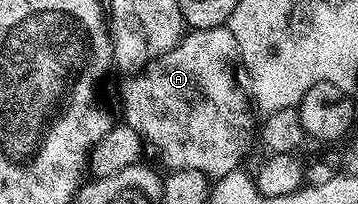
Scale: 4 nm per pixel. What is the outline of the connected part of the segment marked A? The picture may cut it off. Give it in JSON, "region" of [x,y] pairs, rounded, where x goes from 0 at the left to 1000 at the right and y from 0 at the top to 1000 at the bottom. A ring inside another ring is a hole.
{"region":[[[642,127],[559,132],[525,147],[494,225],[464,250],[458,270],[413,289],[394,338],[346,382],[355,392],[332,426],[332,485],[344,500],[341,598],[380,667],[402,662],[433,716],[447,789],[466,828],[539,828],[592,882],[670,833],[676,799],[668,794],[687,770],[690,735],[701,721],[701,662],[707,681],[707,505],[673,387],[668,412],[668,387],[656,373],[665,260],[662,201]]]}

